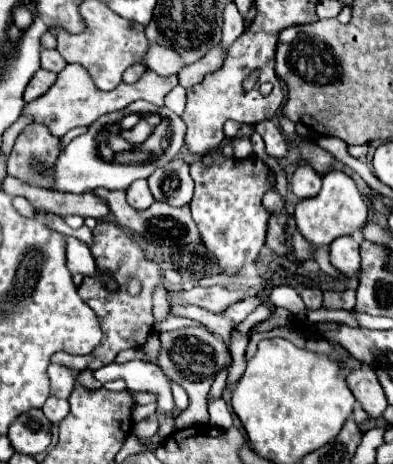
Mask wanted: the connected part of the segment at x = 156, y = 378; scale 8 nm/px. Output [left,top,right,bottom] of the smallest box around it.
[93,360,175,414]

